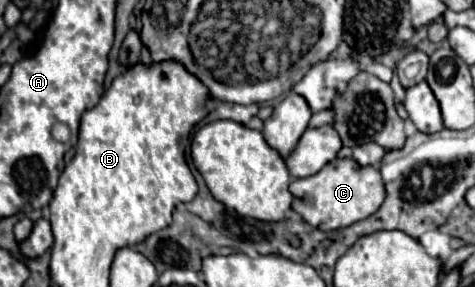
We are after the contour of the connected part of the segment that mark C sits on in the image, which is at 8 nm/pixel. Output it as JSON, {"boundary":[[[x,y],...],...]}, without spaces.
{"boundary":[[[337,158],[325,164],[321,172],[293,180],[289,190],[295,196],[293,210],[299,212],[313,228],[321,228],[323,232],[347,228],[349,224],[365,220],[385,202],[385,184],[379,168],[361,166],[353,158]]]}

